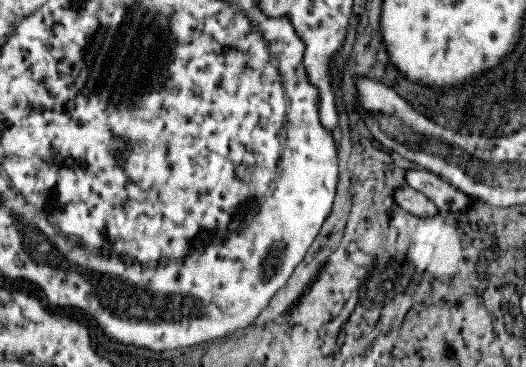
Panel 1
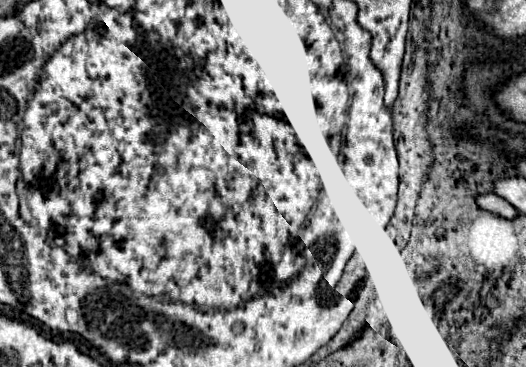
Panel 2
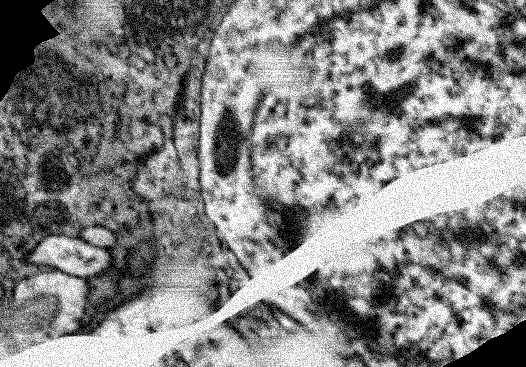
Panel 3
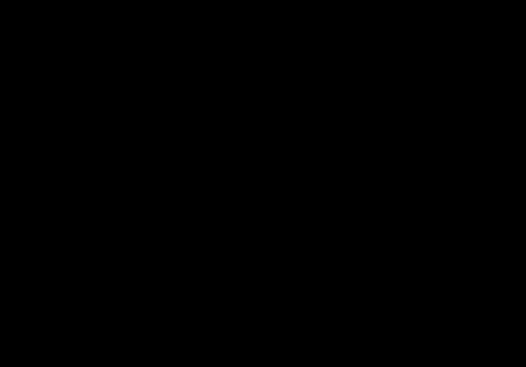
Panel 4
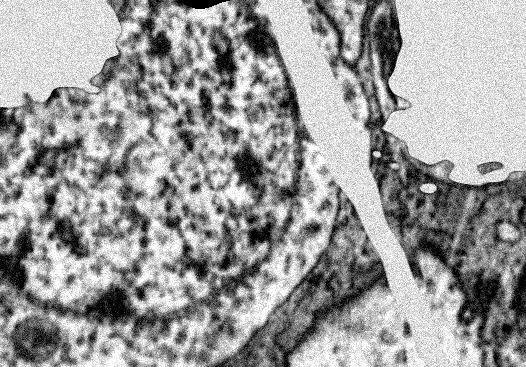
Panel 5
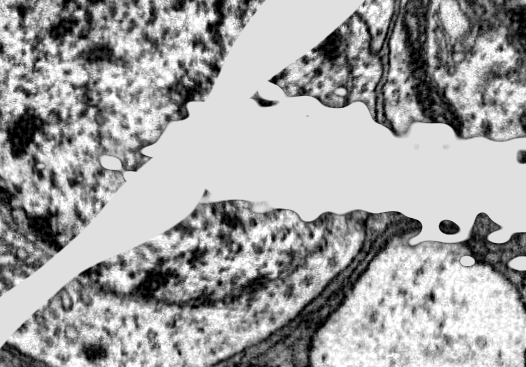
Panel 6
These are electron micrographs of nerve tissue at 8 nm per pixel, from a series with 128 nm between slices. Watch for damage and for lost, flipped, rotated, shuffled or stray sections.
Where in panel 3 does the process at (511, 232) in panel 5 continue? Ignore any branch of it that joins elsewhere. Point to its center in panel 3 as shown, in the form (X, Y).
(98, 236)

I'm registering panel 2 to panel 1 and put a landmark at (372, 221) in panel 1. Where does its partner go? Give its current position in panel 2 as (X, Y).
(430, 218)

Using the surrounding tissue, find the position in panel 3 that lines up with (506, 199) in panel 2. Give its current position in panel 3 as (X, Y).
(120, 243)

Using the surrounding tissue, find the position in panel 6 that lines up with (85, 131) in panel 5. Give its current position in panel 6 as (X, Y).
(100, 81)

